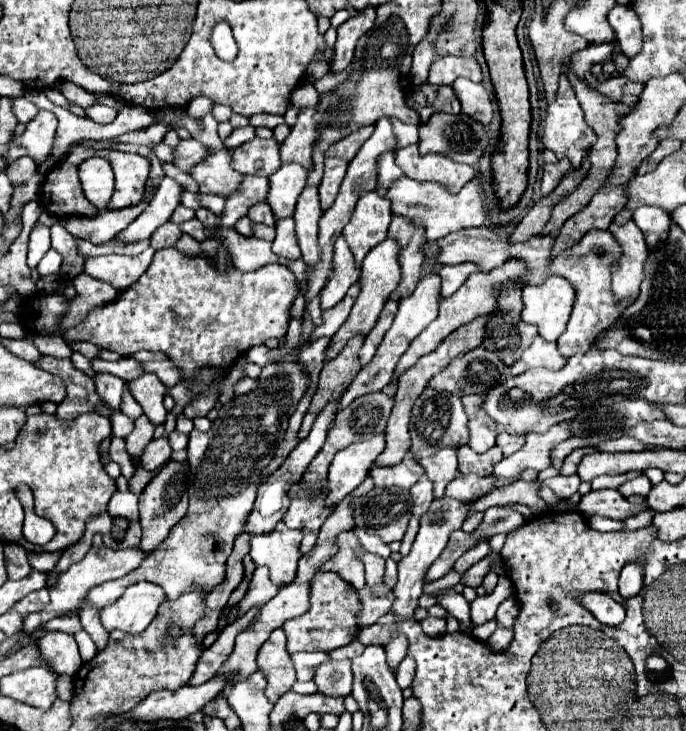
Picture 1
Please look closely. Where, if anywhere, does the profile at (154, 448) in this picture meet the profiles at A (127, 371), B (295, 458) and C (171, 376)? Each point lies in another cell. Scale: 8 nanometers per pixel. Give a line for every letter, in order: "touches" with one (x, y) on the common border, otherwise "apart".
A: apart
B: apart
C: apart

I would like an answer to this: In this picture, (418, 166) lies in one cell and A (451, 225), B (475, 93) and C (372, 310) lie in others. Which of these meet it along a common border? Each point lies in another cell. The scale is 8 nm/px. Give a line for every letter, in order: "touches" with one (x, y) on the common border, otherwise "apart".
A: touches (440, 183)
B: apart
C: apart

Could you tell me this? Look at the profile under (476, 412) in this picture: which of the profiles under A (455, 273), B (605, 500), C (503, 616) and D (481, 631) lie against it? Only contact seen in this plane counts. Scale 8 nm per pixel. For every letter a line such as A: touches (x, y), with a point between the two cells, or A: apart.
A: apart
B: apart
C: apart
D: apart

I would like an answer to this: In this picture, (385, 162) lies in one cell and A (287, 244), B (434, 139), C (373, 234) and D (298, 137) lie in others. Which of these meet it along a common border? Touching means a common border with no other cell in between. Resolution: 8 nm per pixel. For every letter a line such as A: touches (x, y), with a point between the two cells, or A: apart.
A: apart
B: apart
C: touches (378, 194)
D: apart

